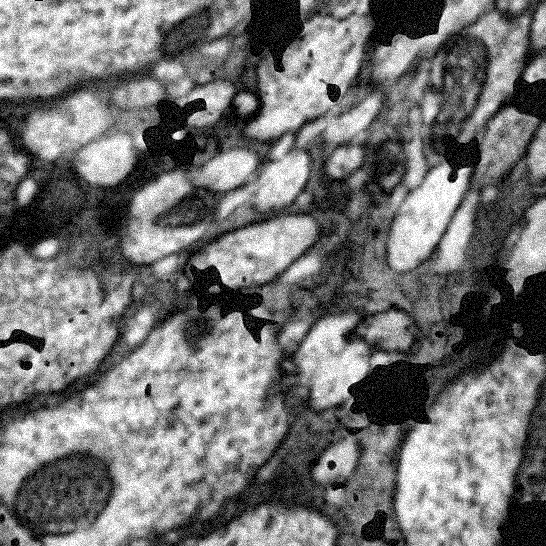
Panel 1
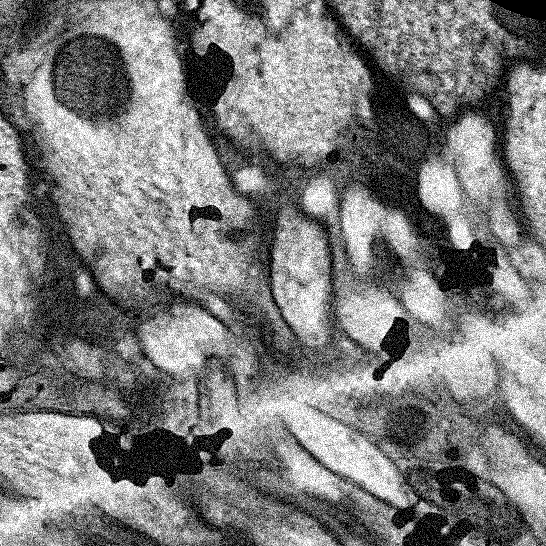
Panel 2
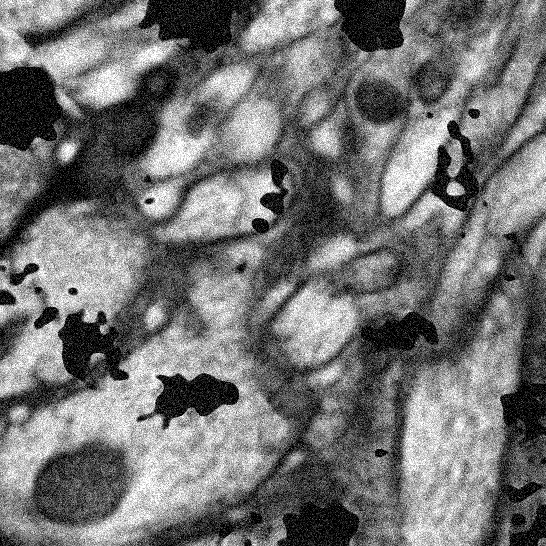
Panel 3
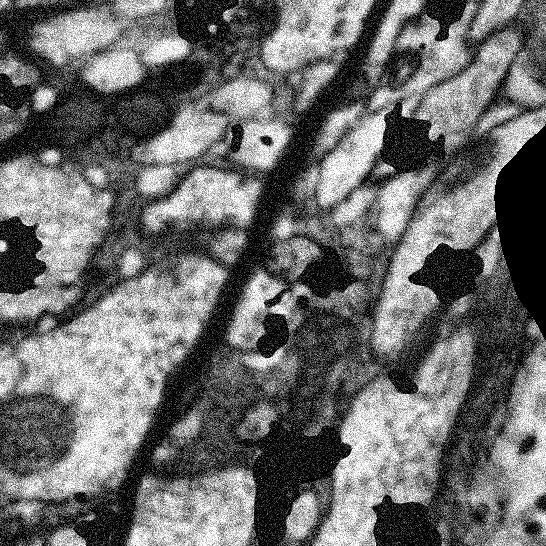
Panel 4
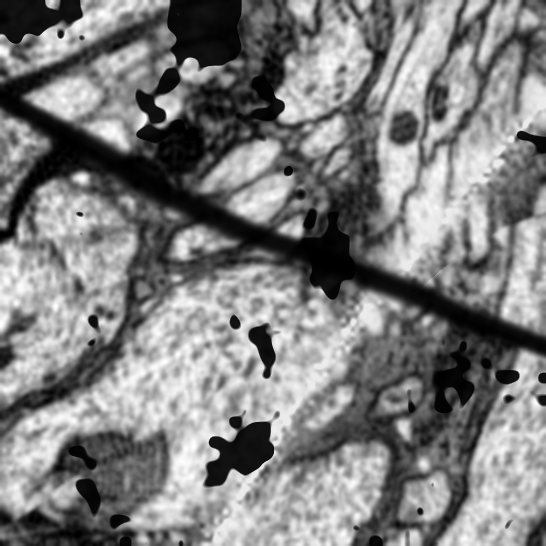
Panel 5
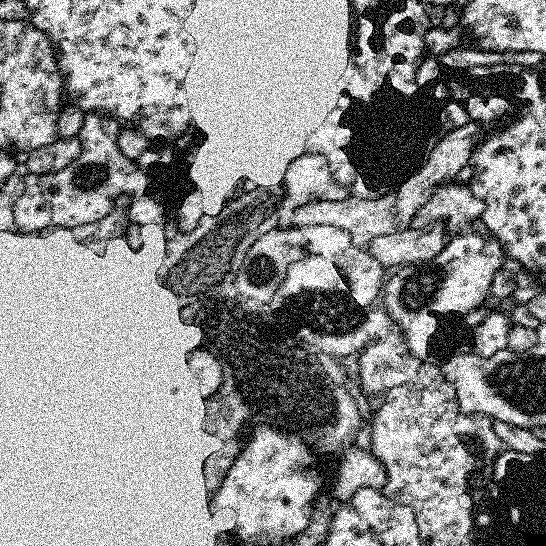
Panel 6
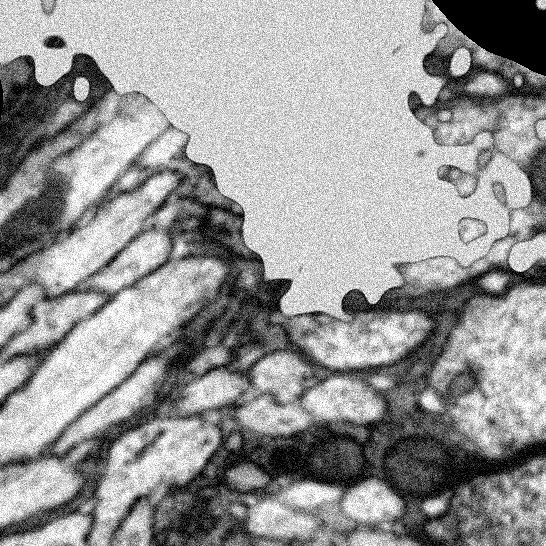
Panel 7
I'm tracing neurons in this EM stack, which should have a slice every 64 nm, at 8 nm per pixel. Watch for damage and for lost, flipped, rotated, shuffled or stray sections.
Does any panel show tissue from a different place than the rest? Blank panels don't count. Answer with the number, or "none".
6

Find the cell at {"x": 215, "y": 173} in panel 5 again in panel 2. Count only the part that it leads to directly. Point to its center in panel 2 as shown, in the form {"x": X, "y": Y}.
{"x": 423, "y": 299}

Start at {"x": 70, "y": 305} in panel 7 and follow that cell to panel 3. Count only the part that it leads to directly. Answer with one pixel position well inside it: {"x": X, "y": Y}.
{"x": 468, "y": 58}

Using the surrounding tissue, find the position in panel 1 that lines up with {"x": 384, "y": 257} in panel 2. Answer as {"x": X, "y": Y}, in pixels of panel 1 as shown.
{"x": 181, "y": 212}

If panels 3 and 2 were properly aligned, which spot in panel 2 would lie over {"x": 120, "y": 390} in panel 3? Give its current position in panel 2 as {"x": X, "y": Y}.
{"x": 178, "y": 126}

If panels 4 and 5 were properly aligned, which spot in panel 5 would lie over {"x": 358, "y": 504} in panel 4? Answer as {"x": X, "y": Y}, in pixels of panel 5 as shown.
{"x": 495, "y": 487}

